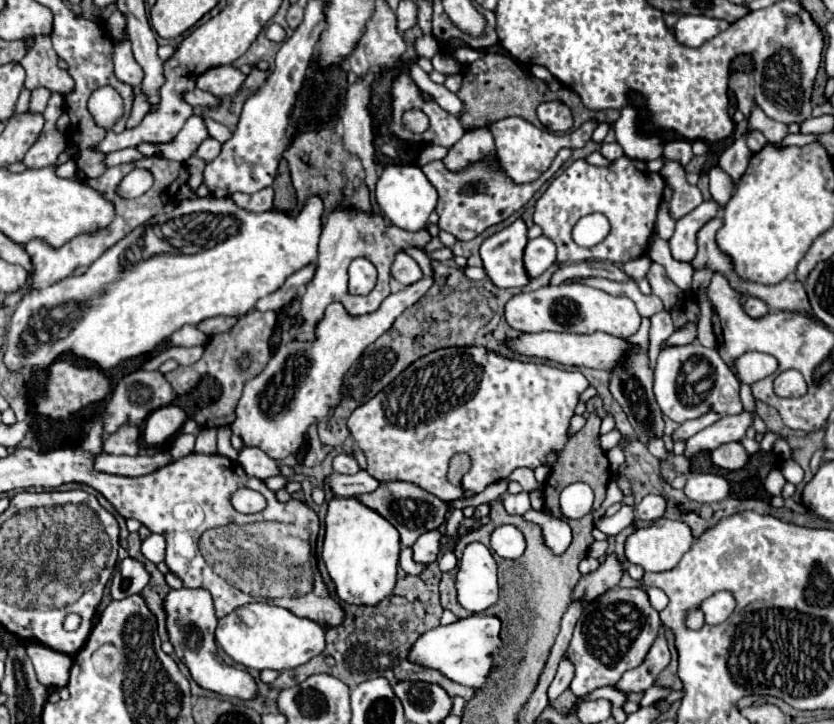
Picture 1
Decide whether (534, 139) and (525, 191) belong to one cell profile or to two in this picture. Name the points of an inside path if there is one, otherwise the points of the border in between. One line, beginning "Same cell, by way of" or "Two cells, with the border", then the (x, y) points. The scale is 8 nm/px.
Two cells, with the border (496, 159), (502, 164), (504, 172), (515, 183), (530, 183), (547, 171), (561, 149), (569, 148), (572, 150)

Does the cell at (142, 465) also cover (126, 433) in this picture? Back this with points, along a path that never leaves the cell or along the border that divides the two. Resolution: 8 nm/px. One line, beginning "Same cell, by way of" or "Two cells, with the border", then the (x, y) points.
Two cells, with the border (102, 452), (115, 455), (138, 455)

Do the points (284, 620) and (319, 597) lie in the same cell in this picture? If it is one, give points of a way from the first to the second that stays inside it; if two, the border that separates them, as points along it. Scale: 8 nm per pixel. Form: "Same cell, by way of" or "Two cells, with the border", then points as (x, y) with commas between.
Two cells, with the border (273, 602), (279, 607), (288, 609), (297, 617), (311, 619), (311, 621), (316, 621), (319, 625), (325, 627)

